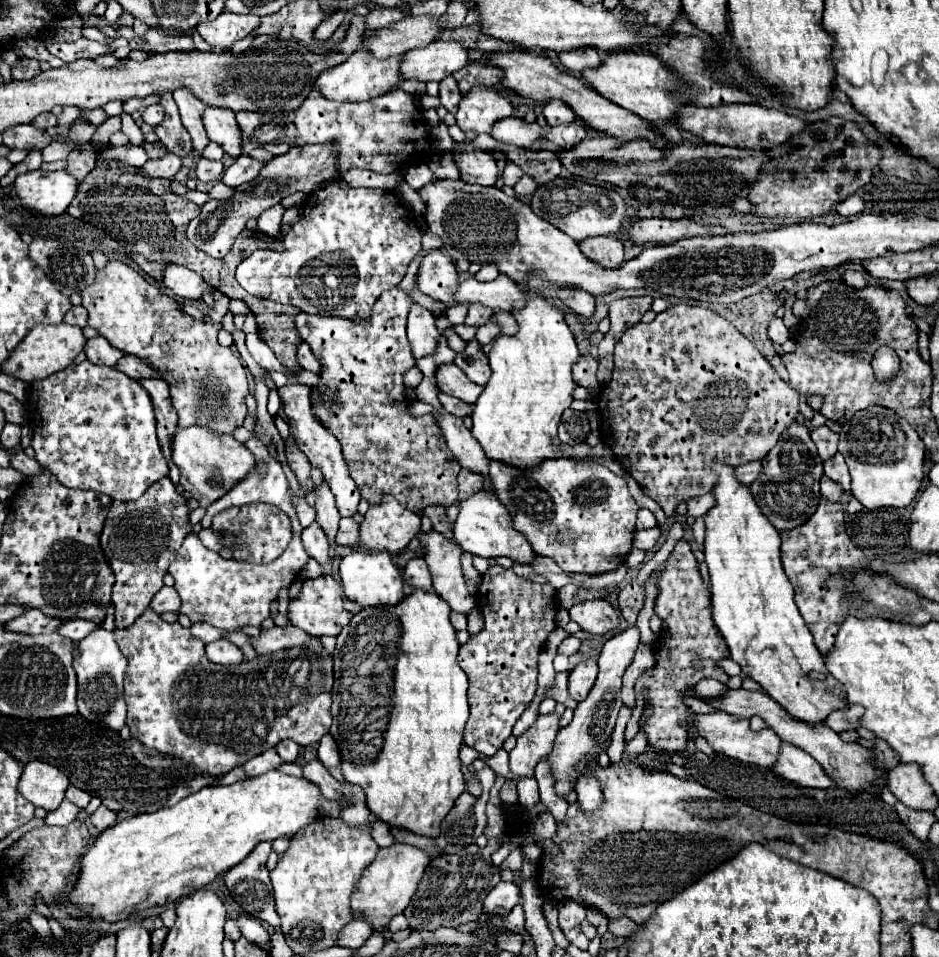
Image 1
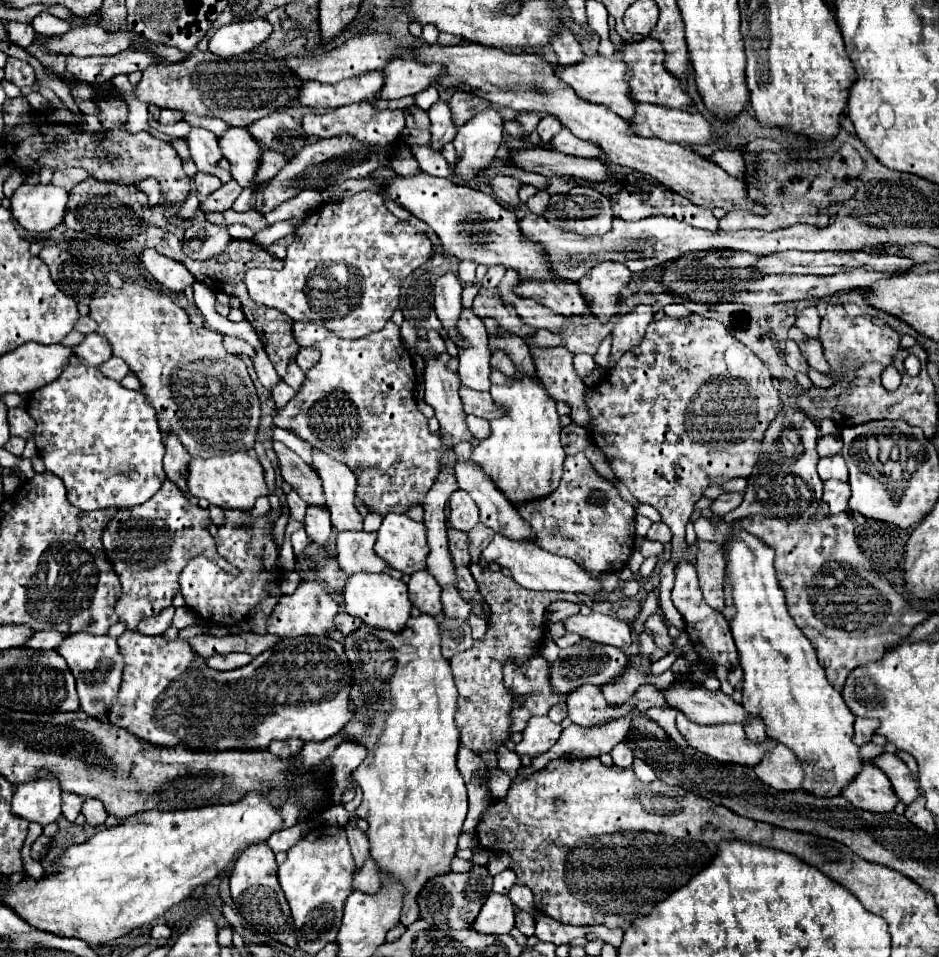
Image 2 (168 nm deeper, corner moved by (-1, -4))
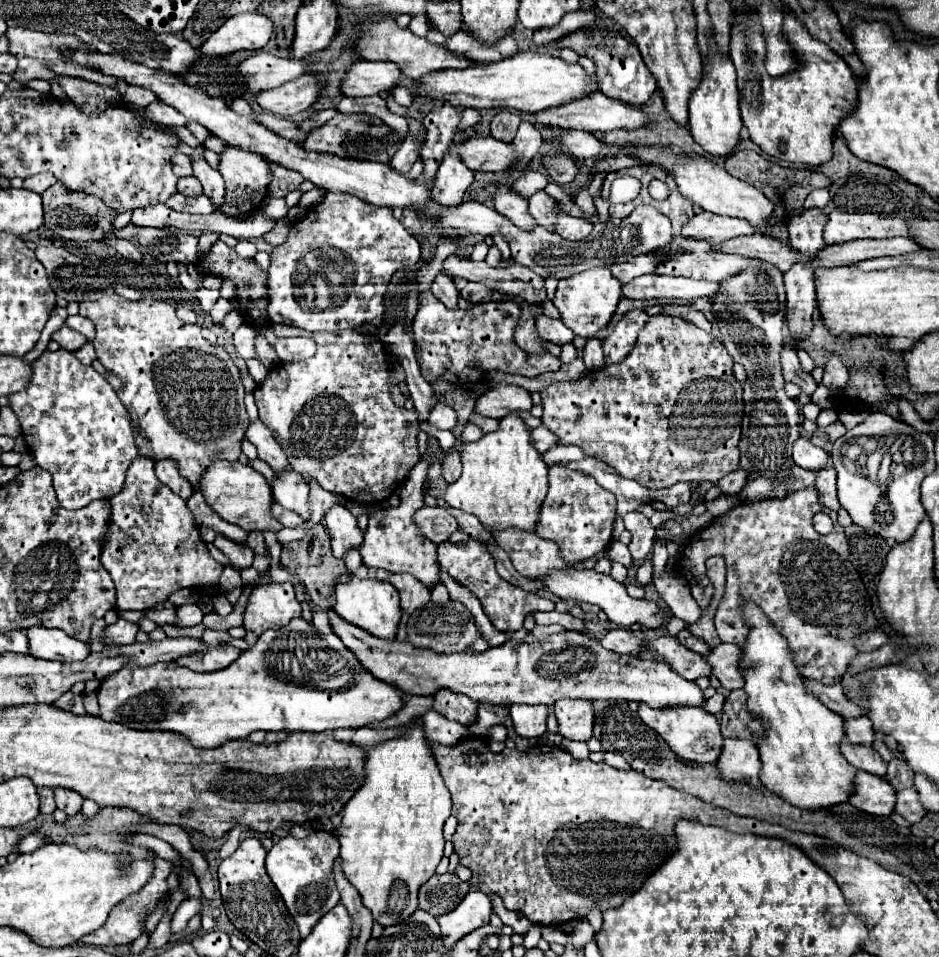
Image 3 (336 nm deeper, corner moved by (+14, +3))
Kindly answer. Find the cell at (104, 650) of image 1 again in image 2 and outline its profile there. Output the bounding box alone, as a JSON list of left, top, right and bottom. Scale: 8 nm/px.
[56,632,124,716]

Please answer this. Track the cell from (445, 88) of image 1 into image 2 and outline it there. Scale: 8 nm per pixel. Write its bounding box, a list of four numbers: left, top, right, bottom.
[428,100,456,152]

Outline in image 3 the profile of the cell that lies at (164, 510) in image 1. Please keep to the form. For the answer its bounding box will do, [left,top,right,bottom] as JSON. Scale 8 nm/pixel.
[101,457,223,611]

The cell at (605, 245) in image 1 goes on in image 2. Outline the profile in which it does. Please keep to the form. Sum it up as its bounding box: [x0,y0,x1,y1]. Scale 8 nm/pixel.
[578,262,632,322]

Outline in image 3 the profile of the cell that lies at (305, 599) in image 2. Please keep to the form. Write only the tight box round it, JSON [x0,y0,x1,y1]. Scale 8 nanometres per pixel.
[243,583,301,635]

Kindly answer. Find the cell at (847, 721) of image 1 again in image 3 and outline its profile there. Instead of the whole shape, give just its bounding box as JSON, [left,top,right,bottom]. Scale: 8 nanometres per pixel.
[845,715,873,745]

